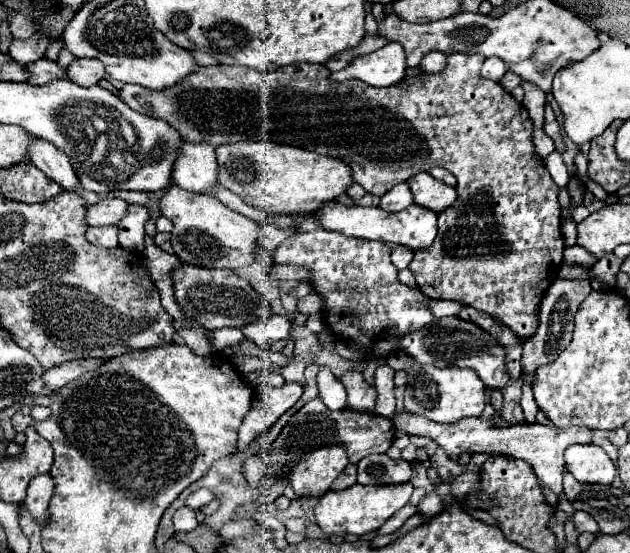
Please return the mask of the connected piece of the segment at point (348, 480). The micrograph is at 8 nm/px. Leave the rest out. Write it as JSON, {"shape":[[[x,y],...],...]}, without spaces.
{"shape":[[[348,464],[348,466],[344,468],[344,472],[342,472],[342,474],[336,478],[336,482],[332,484],[332,490],[344,490],[344,488],[354,486],[354,484],[356,484],[356,472],[358,472],[356,464]]]}

